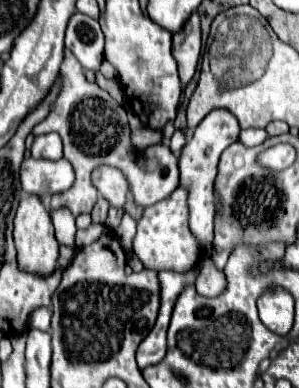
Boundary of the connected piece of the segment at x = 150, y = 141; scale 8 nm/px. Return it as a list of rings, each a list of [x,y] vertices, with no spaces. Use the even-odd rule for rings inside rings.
[[[129,112],[129,124],[131,124],[131,130],[133,130],[133,136],[131,136],[131,140],[133,140],[133,146],[135,146],[135,150],[143,150],[143,148],[147,148],[147,146],[160,144],[162,141],[162,131],[154,131],[149,128],[141,128],[141,122],[139,122],[139,118],[137,118],[137,114],[133,114],[133,112]]]

